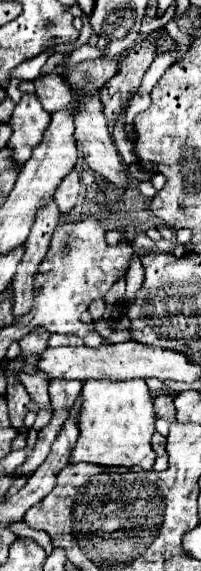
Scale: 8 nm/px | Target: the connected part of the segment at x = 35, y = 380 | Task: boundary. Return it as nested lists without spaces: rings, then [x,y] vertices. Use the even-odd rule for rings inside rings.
[[[22,370],[22,372],[18,372],[18,380],[22,380],[22,384],[26,386],[30,398],[32,398],[40,408],[52,410],[50,396],[48,396],[48,380],[46,380],[44,374]]]

